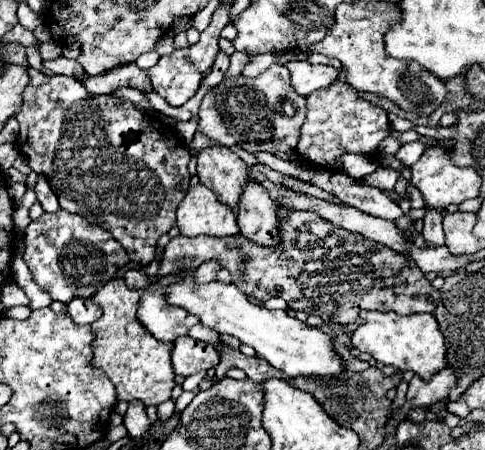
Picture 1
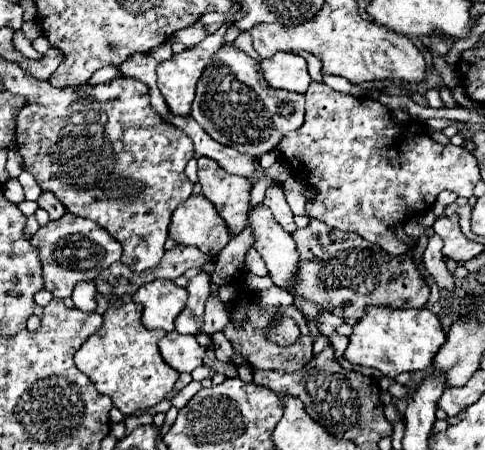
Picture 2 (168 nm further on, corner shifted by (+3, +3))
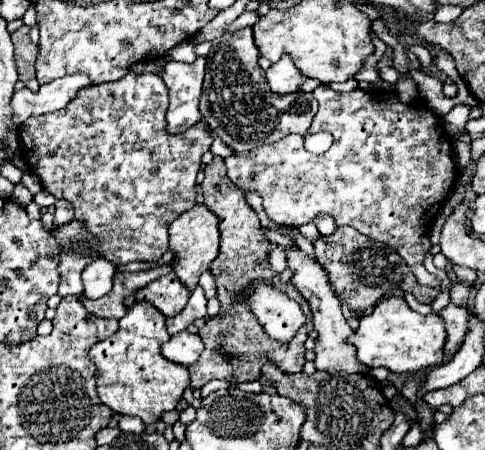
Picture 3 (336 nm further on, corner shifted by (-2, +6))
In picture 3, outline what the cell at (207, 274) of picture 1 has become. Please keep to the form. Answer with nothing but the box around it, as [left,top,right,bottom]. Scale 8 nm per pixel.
[167,286,207,334]

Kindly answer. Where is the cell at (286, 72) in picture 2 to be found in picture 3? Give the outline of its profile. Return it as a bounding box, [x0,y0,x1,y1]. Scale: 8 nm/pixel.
[265,54,321,94]

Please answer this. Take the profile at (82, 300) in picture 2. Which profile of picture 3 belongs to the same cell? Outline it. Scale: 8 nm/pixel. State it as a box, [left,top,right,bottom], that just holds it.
[81,258,115,300]

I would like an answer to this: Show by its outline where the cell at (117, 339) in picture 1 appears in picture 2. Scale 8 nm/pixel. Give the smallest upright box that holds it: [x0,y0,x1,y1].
[74,297,180,417]

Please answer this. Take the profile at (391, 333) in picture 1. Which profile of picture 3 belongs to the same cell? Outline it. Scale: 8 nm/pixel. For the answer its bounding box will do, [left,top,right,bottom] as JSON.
[349,298,447,372]

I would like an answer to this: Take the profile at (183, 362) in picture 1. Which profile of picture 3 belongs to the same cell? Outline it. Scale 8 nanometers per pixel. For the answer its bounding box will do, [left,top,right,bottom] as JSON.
[161,330,203,366]

